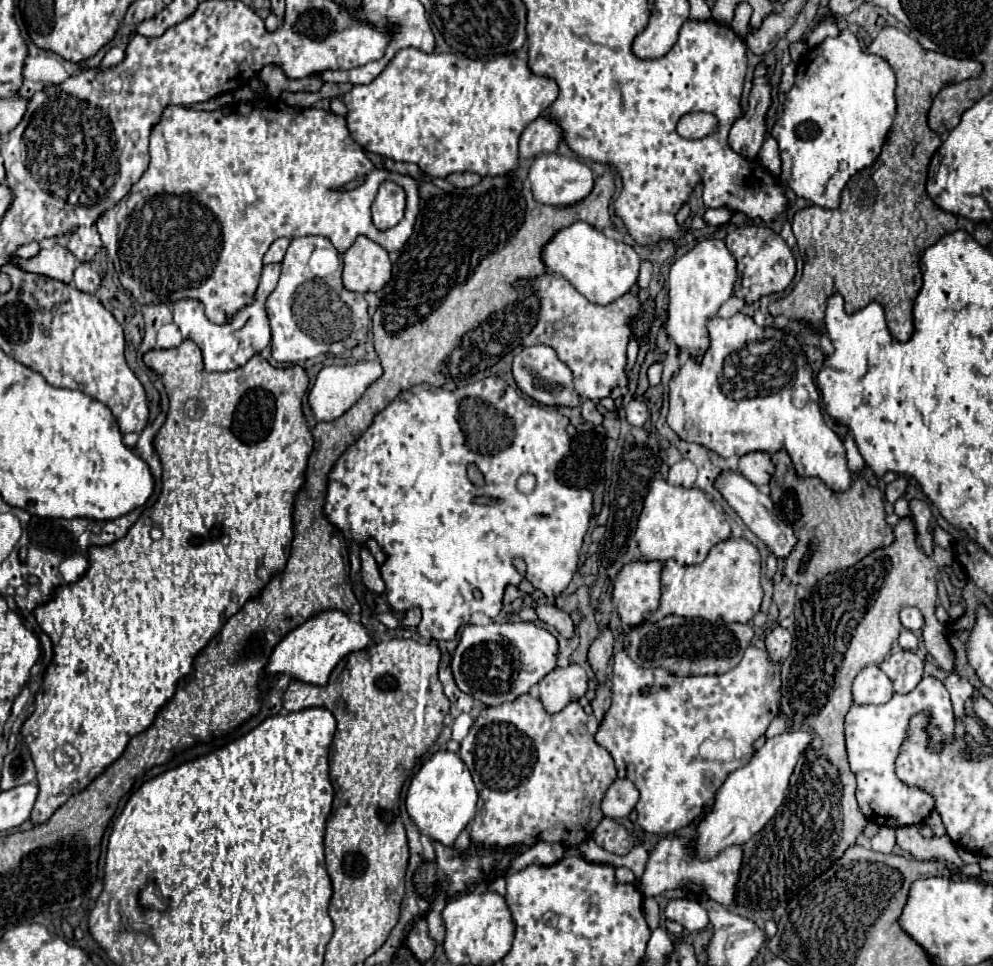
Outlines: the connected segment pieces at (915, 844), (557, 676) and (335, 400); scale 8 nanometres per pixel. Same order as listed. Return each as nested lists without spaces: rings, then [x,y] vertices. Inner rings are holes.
[[[904,826],[896,830],[898,846],[906,852],[910,852],[914,858],[920,860],[944,860],[952,866],[962,868],[964,862],[960,860],[954,842],[948,836],[940,838],[924,838],[918,830],[918,826]]]
[[[570,664],[568,668],[556,668],[550,672],[538,686],[538,698],[546,712],[556,714],[564,710],[570,702],[578,702],[588,690],[586,672],[578,664]]]
[[[378,360],[374,362],[356,362],[346,366],[326,366],[318,372],[316,382],[308,394],[308,404],[316,416],[316,420],[334,420],[336,414],[344,414],[348,408],[352,408],[358,398],[364,394],[364,390],[382,376],[382,366]]]

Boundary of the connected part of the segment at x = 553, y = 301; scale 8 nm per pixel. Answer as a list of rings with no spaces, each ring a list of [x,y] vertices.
[[[542,274],[536,276],[532,280],[516,280],[514,282],[516,288],[532,288],[534,294],[538,296],[538,304],[540,304],[540,314],[536,320],[536,326],[532,328],[532,332],[522,340],[524,346],[532,346],[532,344],[546,344],[552,346],[558,354],[558,358],[568,364],[568,368],[574,374],[574,388],[580,394],[582,400],[600,400],[610,396],[610,390],[614,386],[626,386],[626,374],[624,374],[624,366],[626,366],[626,346],[630,342],[630,322],[642,312],[642,304],[638,300],[636,294],[626,292],[626,296],[620,296],[618,300],[614,300],[614,304],[592,304],[588,302],[568,280],[564,280],[562,276],[556,274]]]

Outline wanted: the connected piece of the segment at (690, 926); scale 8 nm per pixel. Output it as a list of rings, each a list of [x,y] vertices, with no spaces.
[[[678,898],[678,900],[670,900],[664,908],[664,914],[668,920],[674,920],[678,924],[682,924],[686,930],[694,932],[694,930],[702,930],[708,924],[708,914],[706,908],[690,898]]]

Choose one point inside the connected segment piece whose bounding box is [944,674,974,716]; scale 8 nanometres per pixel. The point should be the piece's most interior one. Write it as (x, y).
(960, 690)

